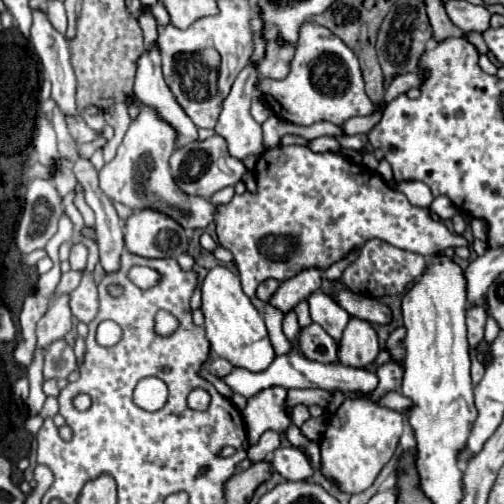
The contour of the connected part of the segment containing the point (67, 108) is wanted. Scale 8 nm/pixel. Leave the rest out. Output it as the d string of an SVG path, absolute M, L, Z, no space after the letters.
M35 8L33 10L33 26L31 26L31 42L33 42L33 48L43 64L43 74L51 80L53 84L53 92L51 92L51 98L55 100L55 104L59 106L61 114L65 118L71 118L71 116L79 116L79 110L77 110L77 100L75 100L75 92L77 92L77 78L75 78L75 72L73 72L73 66L71 66L71 52L69 52L69 42L65 40L65 36L61 32L57 32L53 28L53 24L49 22L47 14L41 10L41 8Z

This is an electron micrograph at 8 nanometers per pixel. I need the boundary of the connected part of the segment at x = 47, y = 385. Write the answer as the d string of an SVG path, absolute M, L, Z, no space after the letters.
M53 378L53 380L45 380L43 382L43 392L47 394L47 396L59 396L59 392L61 392L61 388L65 388L67 386L67 380L61 380L61 378Z

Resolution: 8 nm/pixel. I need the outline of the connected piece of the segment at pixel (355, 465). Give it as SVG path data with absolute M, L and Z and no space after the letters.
M389 362L389 364L379 366L377 376L379 376L379 384L367 400L365 398L359 398L359 400L347 398L337 408L337 412L329 420L329 426L321 440L323 476L337 480L339 488L349 494L359 494L373 484L373 480L377 478L381 468L391 460L391 456L399 444L401 432L403 432L403 416L399 412L391 412L387 408L377 406L377 398L381 396L377 393L400 389L403 370L397 362Z

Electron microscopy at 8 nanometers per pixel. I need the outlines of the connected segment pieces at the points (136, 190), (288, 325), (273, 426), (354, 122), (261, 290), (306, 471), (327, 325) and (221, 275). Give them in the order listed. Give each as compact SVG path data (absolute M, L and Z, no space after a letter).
M141 106L141 114L131 122L117 156L99 172L99 188L107 198L133 210L155 208L177 220L183 228L207 228L215 220L219 208L201 196L187 196L175 184L169 170L169 156L175 152L175 140L177 132L167 122L159 120L151 108Z
M291 310L291 312L287 312L285 318L283 318L283 332L285 332L285 336L287 336L291 342L295 342L295 334L297 334L297 330L299 330L297 316L295 316L295 312Z
M279 386L267 388L249 398L249 408L243 410L249 444L255 444L265 430L285 432L293 424L285 408L285 402L287 402L287 390Z
M377 108L377 110L371 112L369 116L349 118L349 120L341 126L343 134L367 134L367 132L381 120L381 110L383 110L383 108Z
M265 280L265 282L259 284L259 288L257 288L257 296L259 296L261 300L269 300L269 298L277 292L277 288L279 288L279 282L277 282L277 280Z
M293 446L277 448L269 460L273 464L273 470L277 470L285 480L309 480L313 476L313 468L307 456Z
M321 290L309 294L307 302L309 302L313 322L323 326L325 332L339 342L339 336L349 322L349 314L331 296L323 294Z
M215 266L207 272L201 290L203 290L201 308L205 314L205 330L211 350L219 358L225 358L237 368L245 368L249 372L263 372L263 368L267 368L271 360L275 360L275 350L271 346L263 318L241 290L237 274L233 274L225 266Z

